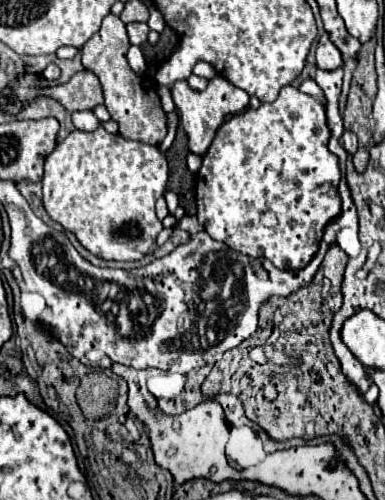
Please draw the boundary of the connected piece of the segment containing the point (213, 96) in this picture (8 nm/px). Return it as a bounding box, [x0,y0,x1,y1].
[171,77,249,155]

